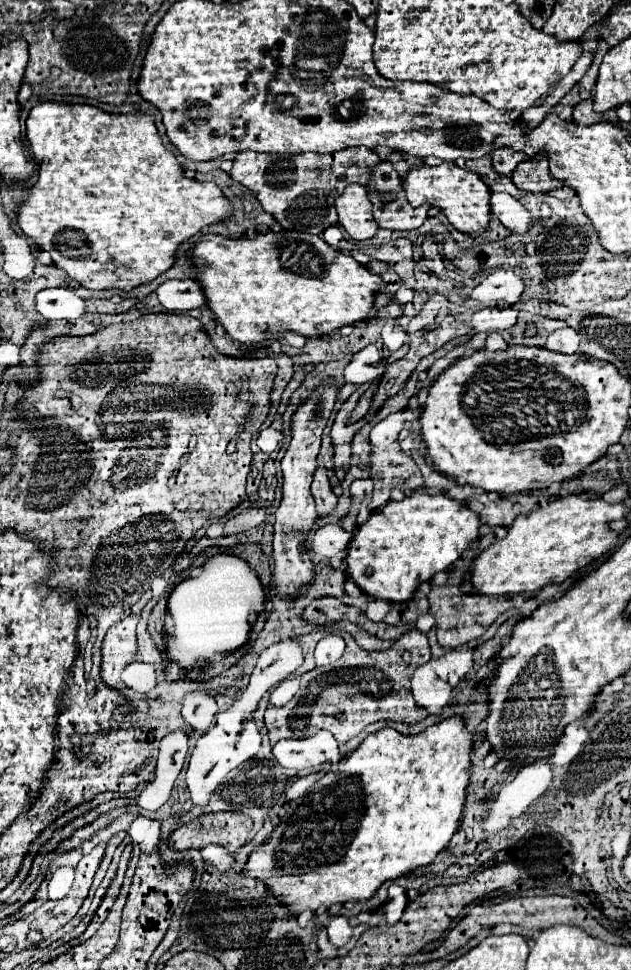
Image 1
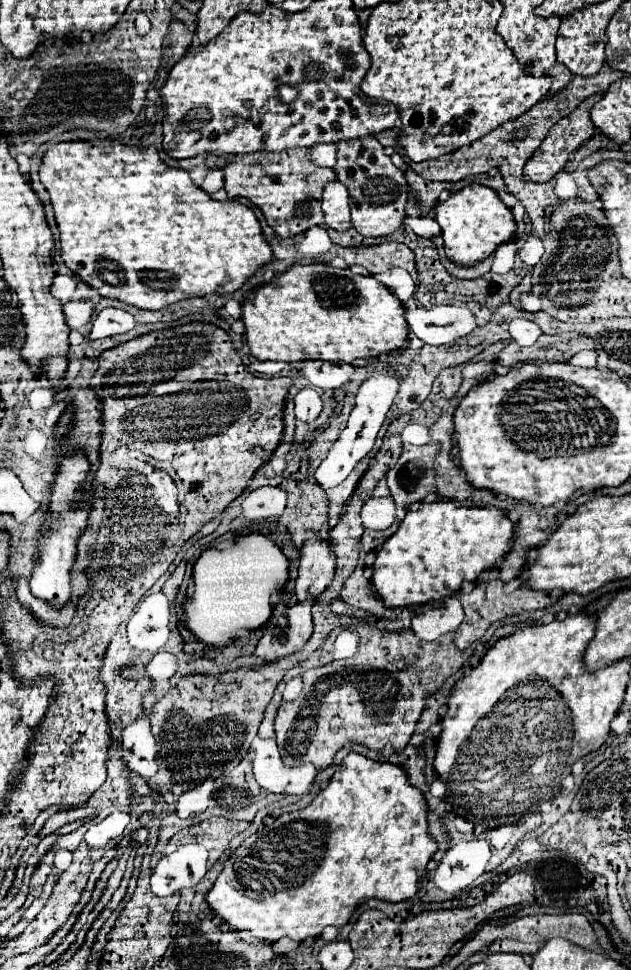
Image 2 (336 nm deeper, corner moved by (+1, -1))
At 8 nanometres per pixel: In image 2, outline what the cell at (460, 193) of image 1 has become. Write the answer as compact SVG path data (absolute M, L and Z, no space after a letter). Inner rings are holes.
M468 184L446 202L436 204L436 222L442 226L446 256L458 266L474 266L482 262L496 252L500 244L506 244L516 236L516 222L510 208L492 188L480 184Z

